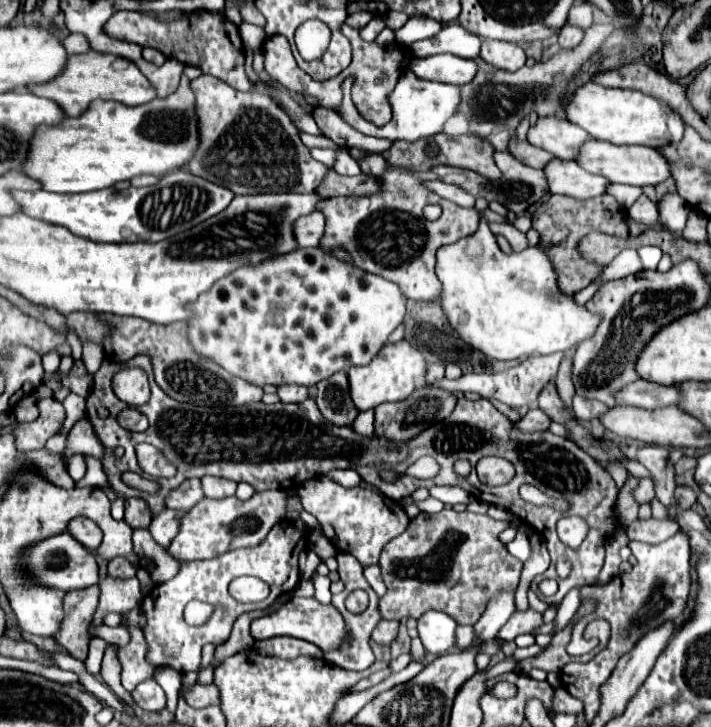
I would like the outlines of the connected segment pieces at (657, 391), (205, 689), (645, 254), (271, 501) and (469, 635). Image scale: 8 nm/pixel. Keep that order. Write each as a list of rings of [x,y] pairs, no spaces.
[[[636,380],[612,396],[616,404],[628,404],[628,406],[638,406],[646,410],[676,404],[680,398],[676,388],[654,384],[654,382],[644,382],[644,380]]]
[[[194,684],[190,686],[188,690],[182,690],[186,702],[194,708],[206,708],[206,706],[212,706],[212,704],[220,704],[220,692],[218,692],[218,686],[216,684]]]
[[[642,246],[642,248],[638,248],[638,254],[640,254],[644,268],[648,268],[648,270],[654,270],[662,258],[662,250],[656,246]]]
[[[284,490],[256,492],[250,500],[238,500],[236,496],[228,496],[220,500],[202,498],[180,520],[180,530],[176,538],[170,542],[168,552],[178,560],[204,560],[204,558],[220,556],[228,550],[258,546],[268,536],[272,526],[284,520],[288,500],[290,494]]]
[[[458,626],[456,628],[456,648],[458,650],[464,650],[472,644],[474,640],[474,630],[470,626]]]

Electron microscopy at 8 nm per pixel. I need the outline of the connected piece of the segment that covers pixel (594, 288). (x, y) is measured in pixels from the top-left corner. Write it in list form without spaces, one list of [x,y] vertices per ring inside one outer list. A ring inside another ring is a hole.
[[[591,283],[586,288],[574,294],[574,300],[576,300],[579,305],[586,304],[586,302],[588,302],[588,300],[590,300],[590,298],[592,298],[592,296],[594,296],[594,294],[598,291],[598,288],[600,288],[601,285],[602,283]]]

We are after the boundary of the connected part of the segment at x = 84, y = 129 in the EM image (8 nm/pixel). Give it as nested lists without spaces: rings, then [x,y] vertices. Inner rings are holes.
[[[182,78],[176,94],[164,100],[152,100],[142,106],[124,106],[120,102],[90,102],[88,110],[76,118],[64,118],[56,126],[38,126],[30,138],[28,158],[22,164],[24,174],[40,182],[46,192],[92,192],[110,188],[116,182],[130,180],[140,174],[164,176],[170,170],[186,164],[198,146],[198,122],[194,114],[194,98],[188,86],[188,78]]]

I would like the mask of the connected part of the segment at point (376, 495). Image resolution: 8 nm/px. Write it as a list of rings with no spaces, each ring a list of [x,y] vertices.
[[[318,476],[310,482],[304,482],[298,488],[298,496],[302,498],[304,510],[318,518],[326,538],[334,542],[342,552],[348,550],[354,554],[362,566],[376,564],[384,544],[402,534],[408,526],[408,516],[402,506],[372,488],[344,488],[326,476]]]

